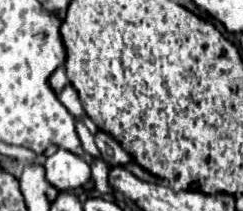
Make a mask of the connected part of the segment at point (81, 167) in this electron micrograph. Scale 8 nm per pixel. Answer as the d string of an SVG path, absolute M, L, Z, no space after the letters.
M61 148L47 158L45 170L45 178L57 190L77 190L91 180L91 166L81 156Z

